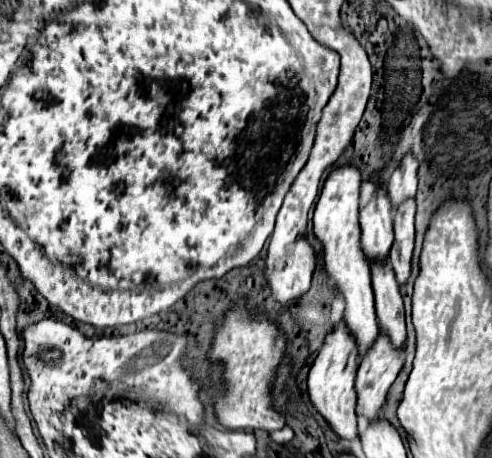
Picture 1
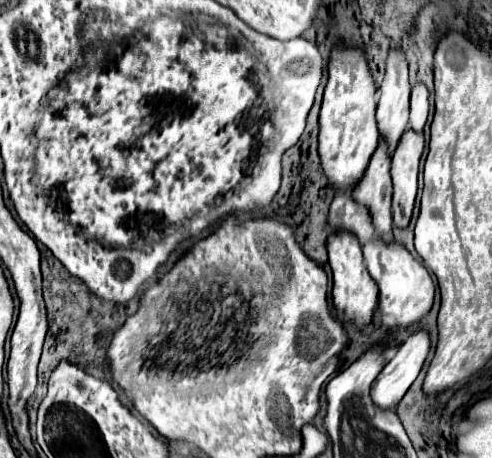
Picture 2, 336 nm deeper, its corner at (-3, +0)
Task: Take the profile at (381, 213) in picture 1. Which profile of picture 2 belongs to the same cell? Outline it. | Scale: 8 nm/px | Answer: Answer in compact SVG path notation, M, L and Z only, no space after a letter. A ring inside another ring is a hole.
M393 50L387 58L385 80L379 88L379 106L377 106L377 126L379 138L387 142L389 156L401 142L401 136L407 130L409 122L409 74L407 60L401 50Z

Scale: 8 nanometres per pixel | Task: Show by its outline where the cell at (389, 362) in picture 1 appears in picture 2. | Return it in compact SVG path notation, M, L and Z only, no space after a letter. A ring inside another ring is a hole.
M371 238L371 242L363 246L363 256L367 262L367 270L379 288L379 312L391 314L397 330L419 326L433 306L435 284L429 272L421 264L417 264L413 256L397 242L389 242L387 246L383 246L383 242L375 242L375 238Z

